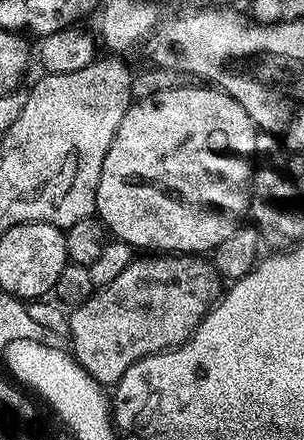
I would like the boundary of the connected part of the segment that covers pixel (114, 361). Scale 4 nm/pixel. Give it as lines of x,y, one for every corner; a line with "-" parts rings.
140,255
105,289
97,289
86,303
68,313
70,353
77,363
103,387
115,386
134,363
155,353
185,345
202,319
222,296
222,278
204,255

